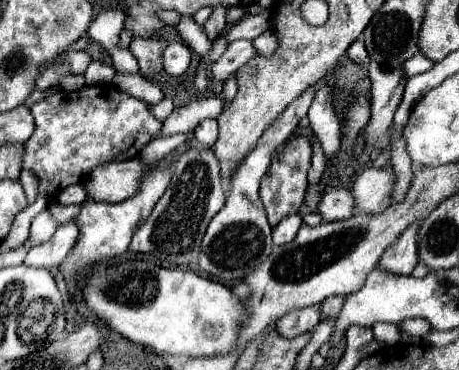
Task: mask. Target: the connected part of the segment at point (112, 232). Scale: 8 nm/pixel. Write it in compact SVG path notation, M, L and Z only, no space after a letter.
M155 169L141 181L141 191L137 195L133 195L131 199L125 199L121 203L115 203L115 205L99 203L99 201L93 201L93 199L87 199L83 203L81 213L75 217L75 223L79 225L79 241L73 247L73 251L69 253L67 261L61 265L61 271L63 271L69 287L75 285L79 271L85 269L87 265L101 261L101 259L107 259L107 257L121 255L121 253L127 251L133 233L147 219L147 215L151 213L151 209L155 207L159 197L165 193L169 179L171 179L169 169Z

